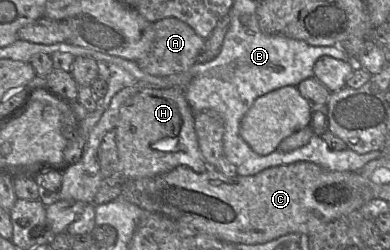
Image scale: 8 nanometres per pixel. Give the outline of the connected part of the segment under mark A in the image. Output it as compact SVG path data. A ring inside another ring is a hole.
M168 17L152 23L154 41L150 51L137 60L138 66L154 76L167 76L188 70L197 62L206 39L183 21Z

